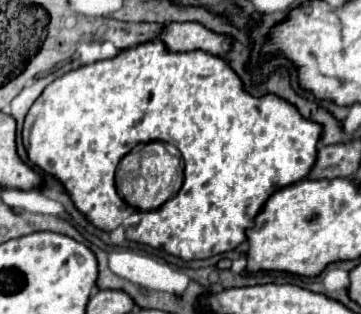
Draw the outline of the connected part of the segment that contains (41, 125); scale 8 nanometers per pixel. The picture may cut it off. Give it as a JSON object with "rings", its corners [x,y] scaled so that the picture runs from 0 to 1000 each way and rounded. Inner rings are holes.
{"rings":[[[416,127],[416,134],[399,134],[388,146],[366,146],[355,159],[338,159],[327,178],[316,185],[299,185],[299,191],[271,191],[260,204],[238,204],[227,217],[211,217],[211,223],[194,223],[188,236],[155,248],[116,299],[111,312],[89,331],[83,357],[72,363],[72,382],[66,382],[66,408],[61,408],[61,452],[72,465],[72,484],[78,484],[78,503],[83,516],[94,516],[111,541],[133,548],[139,561],[150,561],[155,573],[166,573],[166,586],[177,592],[183,618],[199,631],[205,656],[277,732],[294,732],[294,739],[310,739],[316,726],[327,726],[332,713],[349,726],[349,758],[366,764],[366,771],[388,771],[388,777],[410,777],[421,790],[454,790],[454,803],[476,809],[476,815],[493,815],[504,822],[510,834],[521,828],[543,828],[543,822],[582,822],[582,815],[598,815],[598,809],[615,809],[615,803],[632,803],[632,796],[648,796],[659,777],[670,777],[681,764],[676,752],[676,732],[698,720],[698,701],[704,688],[720,675],[720,662],[731,656],[731,643],[742,637],[742,624],[770,605],[770,599],[787,599],[798,586],[814,586],[825,573],[842,573],[875,510],[875,452],[886,439],[886,395],[875,389],[859,389],[859,382],[842,382],[825,350],[765,312],[765,306],[731,306],[731,312],[698,312],[693,299],[681,299],[670,287],[670,268],[665,268],[665,248],[637,223],[637,210],[609,185],[609,178],[593,178],[593,172],[576,172],[576,166],[460,166],[454,140],[443,127]],[[421,446],[438,446],[438,452],[465,452],[465,459],[482,459],[499,484],[504,484],[504,503],[510,503],[510,522],[515,522],[515,567],[510,567],[510,586],[499,599],[499,611],[465,637],[454,656],[443,656],[438,669],[416,669],[416,675],[388,675],[377,662],[360,662],[327,618],[321,618],[321,599],[316,599],[316,548],[321,548],[321,529],[332,516],[332,503],[343,490],[355,490],[377,459],[404,459],[404,452],[421,452]]]}

